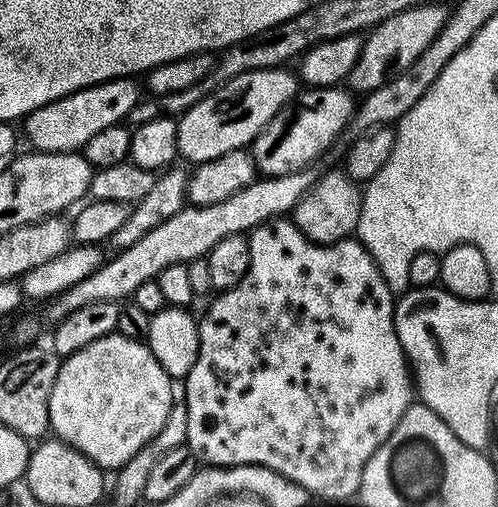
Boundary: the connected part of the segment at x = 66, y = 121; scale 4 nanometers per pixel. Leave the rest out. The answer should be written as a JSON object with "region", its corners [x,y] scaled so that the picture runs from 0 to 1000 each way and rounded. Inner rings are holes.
{"region":[[[235,150],[229,158],[213,158],[207,166],[187,166],[175,174],[163,174],[129,193],[112,193],[104,201],[64,217],[48,233],[48,247],[52,245],[50,282],[54,276],[60,282],[54,286],[72,300],[157,300],[165,296],[171,284],[185,282],[203,260],[233,250],[243,237],[251,239],[259,231],[261,221],[275,209],[281,195],[281,183],[269,164],[267,156]]]}

